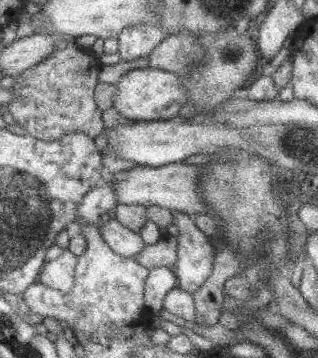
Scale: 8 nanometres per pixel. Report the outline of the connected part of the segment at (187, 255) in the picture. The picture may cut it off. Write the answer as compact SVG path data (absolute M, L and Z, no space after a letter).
M180 211L171 213L178 231L177 262L173 266L177 288L193 296L211 274L215 247L194 225L192 215Z

